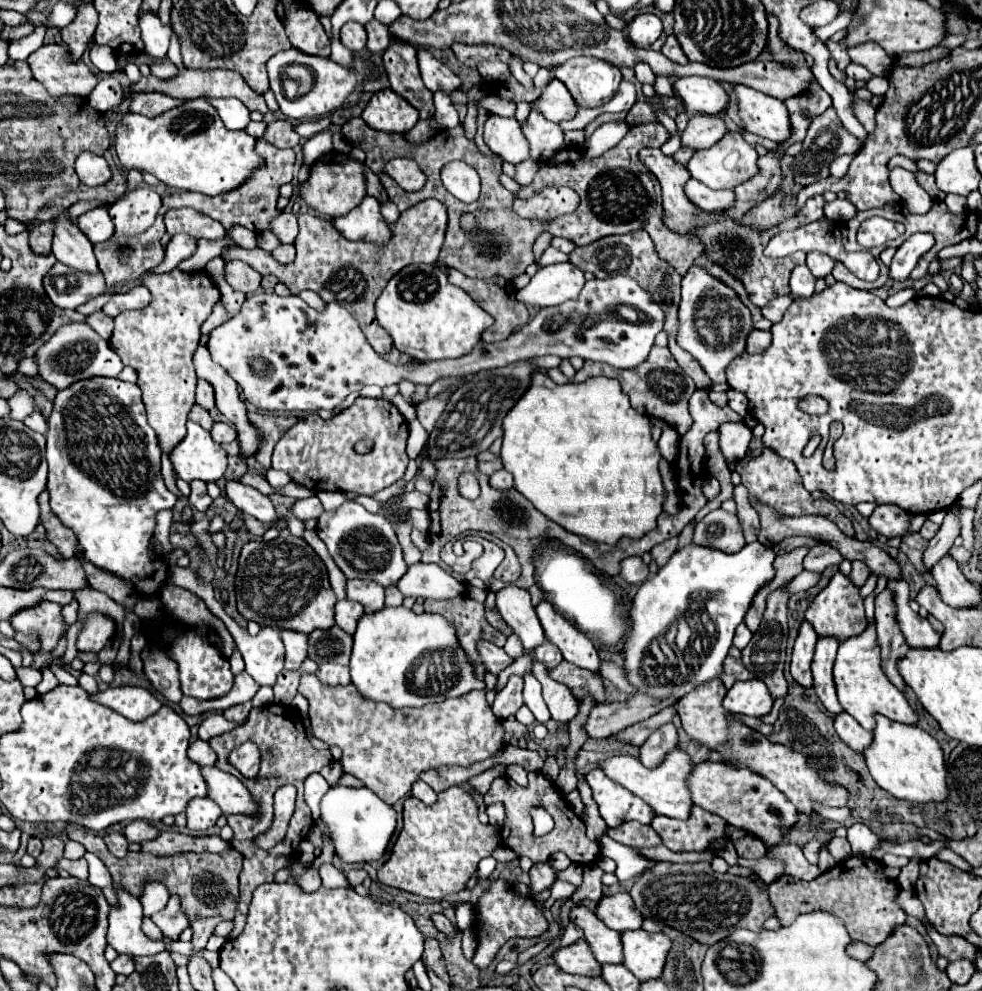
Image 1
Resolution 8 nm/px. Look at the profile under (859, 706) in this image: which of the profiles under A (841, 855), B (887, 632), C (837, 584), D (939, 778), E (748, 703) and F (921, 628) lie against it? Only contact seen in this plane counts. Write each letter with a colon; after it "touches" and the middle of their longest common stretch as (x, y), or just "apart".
A: apart
B: touches (881, 660)
C: touches (856, 634)
D: touches (891, 720)
E: apart
F: apart

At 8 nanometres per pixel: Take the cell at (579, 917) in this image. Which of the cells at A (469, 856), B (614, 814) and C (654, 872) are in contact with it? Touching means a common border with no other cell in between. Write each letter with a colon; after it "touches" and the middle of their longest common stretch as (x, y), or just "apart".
A: apart
B: apart
C: apart

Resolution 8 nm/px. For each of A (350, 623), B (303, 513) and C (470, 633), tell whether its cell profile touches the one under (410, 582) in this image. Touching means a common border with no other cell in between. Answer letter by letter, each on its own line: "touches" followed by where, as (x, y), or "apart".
A: apart
B: apart
C: touches (445, 599)

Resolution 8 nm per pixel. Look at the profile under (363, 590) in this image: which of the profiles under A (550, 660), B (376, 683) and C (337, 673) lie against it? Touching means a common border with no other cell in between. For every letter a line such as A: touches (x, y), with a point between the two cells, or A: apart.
A: apart
B: touches (375, 611)
C: apart

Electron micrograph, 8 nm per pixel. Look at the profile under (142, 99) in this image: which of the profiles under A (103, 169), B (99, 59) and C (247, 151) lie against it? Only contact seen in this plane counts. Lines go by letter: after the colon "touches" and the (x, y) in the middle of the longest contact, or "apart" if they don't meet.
A: apart
B: apart
C: touches (156, 115)

